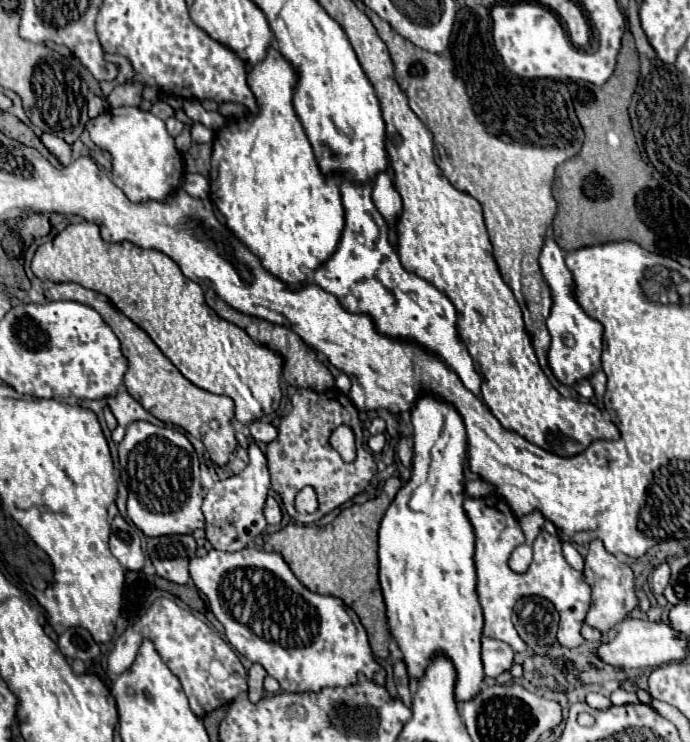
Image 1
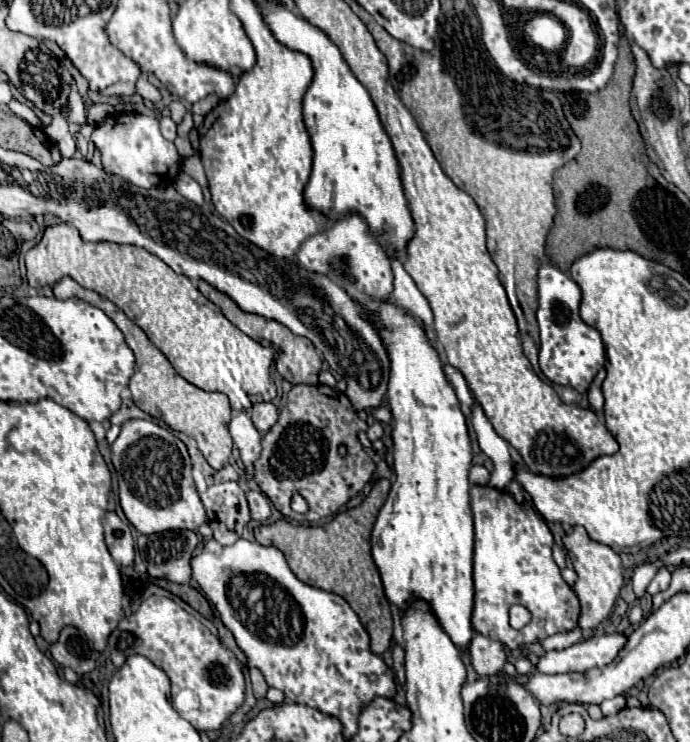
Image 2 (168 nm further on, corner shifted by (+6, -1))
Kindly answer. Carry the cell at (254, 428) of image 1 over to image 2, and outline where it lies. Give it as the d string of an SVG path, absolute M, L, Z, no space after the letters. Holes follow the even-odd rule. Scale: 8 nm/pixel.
M255 402L253 404L253 424L259 432L267 432L277 422L277 406L271 402Z

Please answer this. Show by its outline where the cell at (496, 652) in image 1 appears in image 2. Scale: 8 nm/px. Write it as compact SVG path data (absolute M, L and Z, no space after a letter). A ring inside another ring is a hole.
M475 634L471 638L469 654L471 654L471 666L479 676L491 676L491 674L501 672L507 660L503 644L483 634Z

